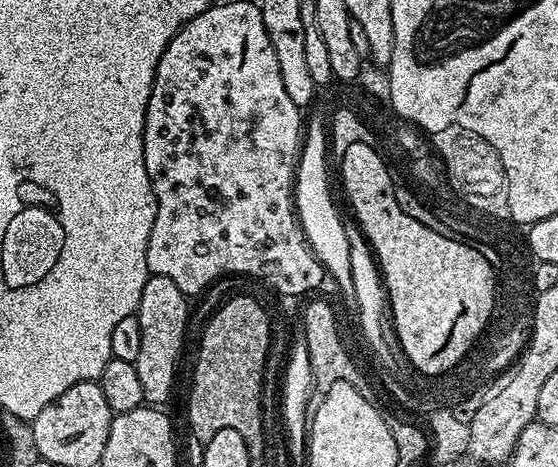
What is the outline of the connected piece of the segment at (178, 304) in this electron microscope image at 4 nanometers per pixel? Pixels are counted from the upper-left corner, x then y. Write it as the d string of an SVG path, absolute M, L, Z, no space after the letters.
M150 274L146 279L144 288L142 289L142 295L140 296L140 304L136 311L136 317L140 324L140 356L136 356L136 360L133 362L136 372L140 375L140 384L144 387L144 399L150 404L166 404L170 398L170 393L174 390L174 377L178 374L178 357L182 354L182 337L186 334L186 302L188 302L187 295L180 292L180 288L176 288L176 284L172 284L172 280L168 280L168 276L160 276L159 274Z

